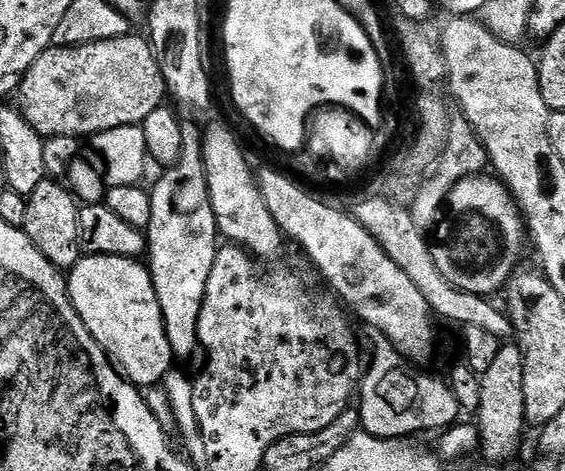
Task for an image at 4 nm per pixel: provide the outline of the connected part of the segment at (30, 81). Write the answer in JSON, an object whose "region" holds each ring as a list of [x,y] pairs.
{"region":[[[129,34],[127,36],[119,36],[112,38],[106,42],[92,42],[90,44],[83,44],[74,48],[58,48],[50,46],[43,54],[33,62],[33,64],[25,70],[24,75],[18,80],[18,97],[20,96],[20,104],[18,103],[18,111],[24,117],[24,121],[29,123],[34,128],[39,136],[51,138],[51,136],[84,136],[83,138],[91,138],[98,135],[99,132],[106,130],[114,130],[118,126],[140,126],[146,118],[154,110],[158,110],[166,100],[166,89],[164,78],[160,73],[159,62],[156,60],[156,55],[153,52],[152,45],[142,35],[135,36]]]}

